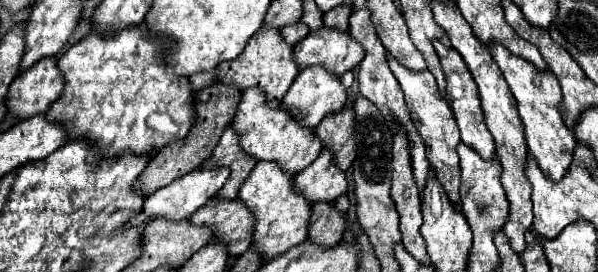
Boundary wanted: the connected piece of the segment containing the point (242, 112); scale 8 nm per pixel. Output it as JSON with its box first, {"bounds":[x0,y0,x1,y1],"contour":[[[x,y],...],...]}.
{"bounds":[232,86,322,174],"contour":[[[256,86],[242,94],[242,102],[232,120],[232,126],[240,134],[240,144],[244,152],[258,160],[274,160],[288,174],[302,172],[308,164],[314,162],[314,158],[318,158],[322,150],[322,142],[318,142],[314,130],[302,126],[282,106],[276,108],[266,106],[266,94],[262,94],[262,90],[258,90]]]}

